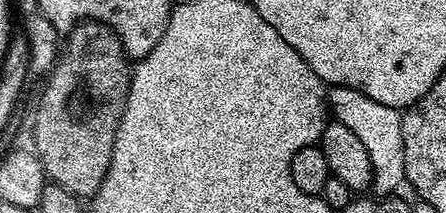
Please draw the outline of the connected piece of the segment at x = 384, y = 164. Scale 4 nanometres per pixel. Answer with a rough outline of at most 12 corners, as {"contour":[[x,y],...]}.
{"contour":[[357,88],[327,91],[332,119],[369,152],[371,190],[406,183],[400,111]]}

